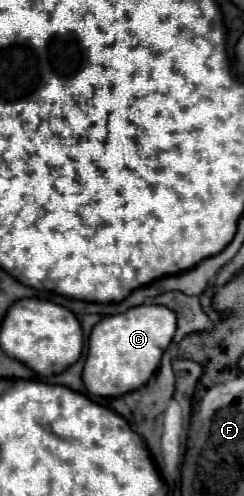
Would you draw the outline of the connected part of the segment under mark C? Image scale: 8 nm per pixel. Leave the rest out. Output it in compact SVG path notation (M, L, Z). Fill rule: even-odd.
M137 305L125 313L103 317L89 337L89 353L83 369L87 391L99 397L121 397L143 387L157 371L175 329L175 313L161 305Z

